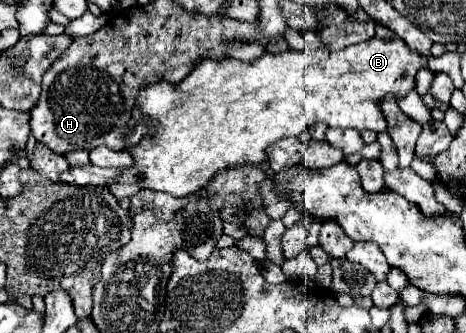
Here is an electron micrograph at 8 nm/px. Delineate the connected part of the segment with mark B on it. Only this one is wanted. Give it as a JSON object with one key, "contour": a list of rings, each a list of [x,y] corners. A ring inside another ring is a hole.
{"contour":[[[376,25],[376,37],[374,37],[374,39],[370,39],[370,41],[366,41],[366,43],[358,43],[358,45],[348,45],[348,47],[344,47],[342,51],[328,51],[328,49],[314,49],[314,51],[312,51],[312,49],[304,49],[302,53],[298,53],[298,51],[294,51],[294,49],[288,49],[288,51],[282,53],[282,55],[264,53],[260,59],[256,59],[256,61],[252,61],[252,63],[242,63],[242,61],[232,59],[232,57],[226,59],[226,61],[210,61],[210,59],[204,59],[204,61],[200,61],[200,63],[194,67],[194,71],[192,71],[180,85],[168,85],[168,81],[160,81],[160,83],[156,83],[156,85],[146,87],[146,89],[138,95],[138,109],[134,111],[134,123],[146,119],[146,121],[154,123],[154,125],[158,127],[158,131],[156,131],[152,137],[146,137],[146,141],[138,143],[138,147],[126,149],[126,151],[134,157],[136,165],[130,167],[130,169],[124,169],[124,171],[122,171],[122,181],[110,185],[110,191],[114,193],[116,199],[132,197],[132,195],[136,195],[140,189],[162,191],[162,193],[170,193],[170,195],[174,195],[174,197],[188,197],[190,193],[196,193],[198,189],[206,187],[206,183],[208,183],[218,171],[222,171],[222,169],[232,169],[232,167],[248,165],[248,163],[250,163],[250,165],[262,163],[262,161],[266,159],[266,147],[268,147],[268,145],[272,145],[272,143],[276,143],[276,141],[280,141],[280,139],[284,139],[284,137],[296,137],[296,135],[300,135],[306,127],[310,127],[310,125],[314,125],[314,123],[324,123],[324,125],[328,125],[328,127],[340,127],[340,129],[354,127],[354,129],[358,129],[358,131],[360,131],[360,129],[372,129],[372,131],[380,133],[380,131],[386,129],[386,121],[384,121],[384,117],[382,117],[382,113],[380,113],[380,109],[378,109],[380,99],[382,99],[384,95],[388,95],[388,93],[392,93],[392,95],[402,95],[402,97],[404,97],[408,91],[412,91],[414,85],[416,85],[416,71],[418,71],[420,67],[424,67],[424,65],[426,65],[426,59],[420,57],[418,53],[410,51],[410,49],[406,47],[406,43],[404,43],[400,37],[396,37],[396,33],[392,33],[390,29],[386,29],[384,25]]]}

